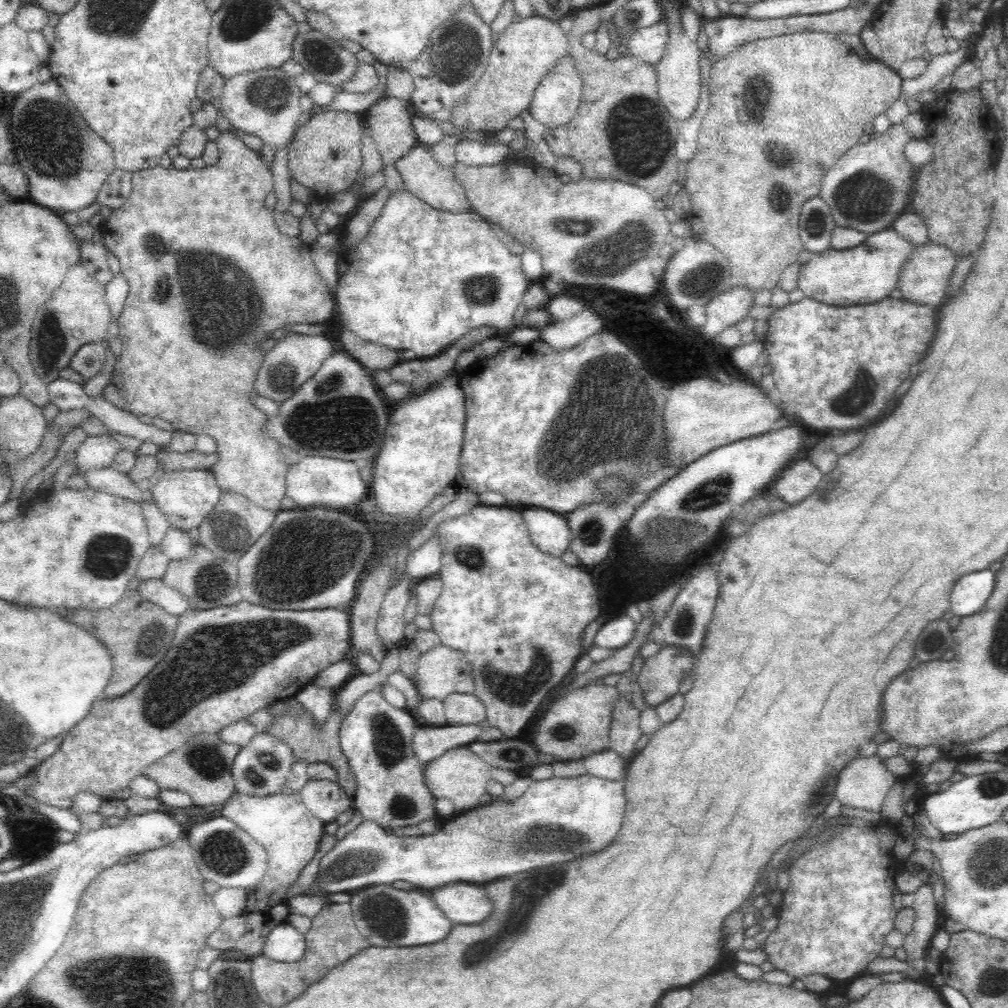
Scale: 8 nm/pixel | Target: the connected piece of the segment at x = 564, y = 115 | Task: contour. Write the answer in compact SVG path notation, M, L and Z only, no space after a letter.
M566 54L556 63L552 71L548 72L540 80L540 84L533 92L532 100L527 110L538 122L547 126L548 129L568 124L574 118L576 110L580 106L582 86L581 73L576 69L574 59Z

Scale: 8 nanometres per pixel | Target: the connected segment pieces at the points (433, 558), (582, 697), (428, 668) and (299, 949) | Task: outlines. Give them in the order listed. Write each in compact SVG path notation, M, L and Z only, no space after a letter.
M429 537L422 542L418 550L411 552L406 560L406 570L414 584L418 584L425 578L438 574L442 559L441 546L436 537Z
M589 683L556 699L542 718L532 744L556 760L578 760L609 746L612 706L619 700L616 686Z
M442 644L420 655L412 679L420 700L436 698L443 701L453 693L473 694L475 690L473 670L467 655Z
M288 922L270 930L261 946L264 957L277 962L298 962L304 956L304 936Z

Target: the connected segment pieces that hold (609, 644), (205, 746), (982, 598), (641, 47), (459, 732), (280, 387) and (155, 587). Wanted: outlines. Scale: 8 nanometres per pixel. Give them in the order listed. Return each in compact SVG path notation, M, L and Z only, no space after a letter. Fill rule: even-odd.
M621 615L602 625L594 636L594 645L608 649L626 646L636 632L637 624L628 617Z
M200 732L186 740L178 750L174 750L146 766L142 775L156 780L158 789L172 789L188 793L194 810L208 804L223 803L235 793L235 782L231 773L235 756L242 746L224 742L219 732Z
M979 570L961 576L950 595L949 608L956 616L970 616L980 612L995 587L995 572Z
M660 20L651 25L637 28L625 38L627 54L656 65L663 57L667 40L670 38L667 24Z
M486 720L476 724L442 725L439 727L418 727L413 736L416 759L424 768L432 760L442 756L451 748L467 746L476 741L481 731L488 727Z
M292 332L278 340L276 346L265 352L264 360L262 360L258 376L256 376L256 382L254 382L254 388L260 396L282 403L288 400L297 388L300 388L308 379L311 379L318 372L324 360L338 348L334 348L332 340L320 335Z
M162 579L143 580L138 591L144 599L158 604L170 615L176 615L178 618L189 609L184 595L168 587Z

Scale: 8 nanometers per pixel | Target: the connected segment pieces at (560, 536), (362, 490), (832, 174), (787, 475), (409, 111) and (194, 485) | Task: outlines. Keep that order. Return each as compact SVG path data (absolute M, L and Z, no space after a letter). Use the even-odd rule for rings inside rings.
M532 507L522 512L532 542L541 551L560 558L569 549L571 532L564 514Z
M306 456L298 464L288 467L286 496L292 498L298 508L352 506L358 500L362 500L366 494L370 494L368 486L362 481L359 469L354 461L324 456Z
M902 123L891 124L883 134L873 135L868 143L852 146L825 172L818 195L830 207L836 226L854 228L869 235L890 227L896 218L906 212L917 169L904 155L904 148L910 141L908 131L902 127Z
M800 458L795 460L792 466L784 468L769 489L784 502L793 505L806 496L811 496L823 476L823 472L812 461Z
M384 96L363 114L370 127L370 135L378 147L383 166L395 162L416 143L412 117L414 109L409 101Z
M158 467L154 475L144 484L170 527L184 531L198 528L218 504L221 496L221 491L209 469L163 470Z

